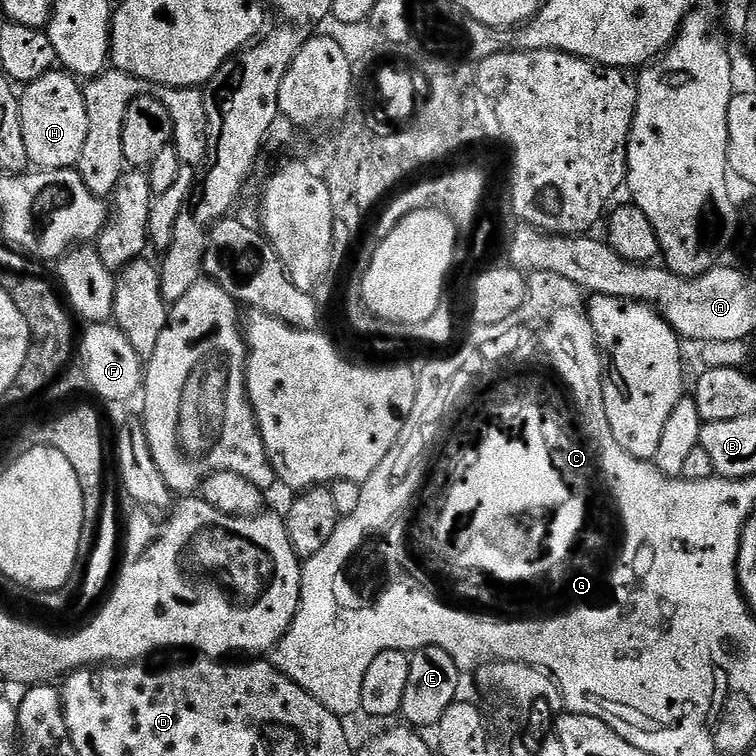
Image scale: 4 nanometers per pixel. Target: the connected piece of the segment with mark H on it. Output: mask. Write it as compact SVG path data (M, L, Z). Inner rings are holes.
M53 70L27 85L19 97L22 138L26 141L29 165L40 170L76 168L86 147L86 134L90 130L81 81L67 70Z

